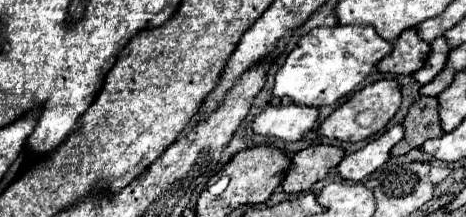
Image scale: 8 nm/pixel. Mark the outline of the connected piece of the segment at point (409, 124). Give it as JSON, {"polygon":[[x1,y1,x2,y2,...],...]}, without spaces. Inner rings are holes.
{"polygon":[[420,97,408,111,404,119,406,135,404,139,392,149,392,155,404,155,414,147,422,147,426,139,440,137,442,125,440,125,440,113,438,113,438,99,436,97]]}

